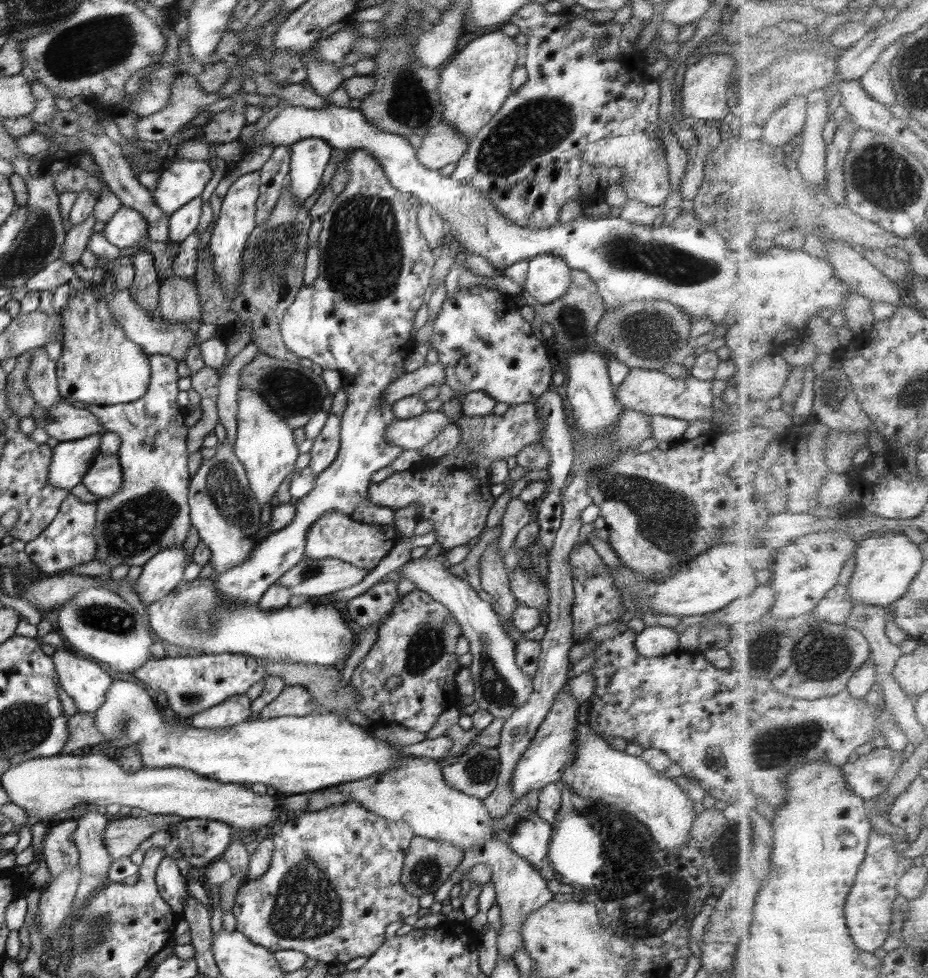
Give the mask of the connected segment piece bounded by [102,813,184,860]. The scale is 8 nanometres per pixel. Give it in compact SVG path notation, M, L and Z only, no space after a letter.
M145 814L133 818L122 816L119 820L108 822L102 835L104 844L113 860L130 855L153 834L164 830L168 832L184 820L177 815Z

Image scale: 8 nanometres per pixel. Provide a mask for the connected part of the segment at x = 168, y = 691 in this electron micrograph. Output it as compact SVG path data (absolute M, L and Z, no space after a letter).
M232 653L152 658L133 674L134 679L142 682L146 690L156 695L162 692L166 696L169 713L188 720L202 710L218 706L239 694L246 694L250 686L269 676L256 657Z

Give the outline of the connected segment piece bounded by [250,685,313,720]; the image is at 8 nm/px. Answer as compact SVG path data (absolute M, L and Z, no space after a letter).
M286 685L286 688L262 712L252 712L250 719L280 718L286 715L308 716L313 712L313 698L310 692L300 685Z

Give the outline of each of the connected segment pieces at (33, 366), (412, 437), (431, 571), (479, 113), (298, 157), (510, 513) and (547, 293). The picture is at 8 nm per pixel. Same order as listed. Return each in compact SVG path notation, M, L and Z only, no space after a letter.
M43 347L32 351L30 362L26 371L27 387L34 401L44 410L50 410L63 399L58 390L56 363L48 357Z
M424 412L424 414L407 420L397 419L392 425L386 427L385 437L389 443L398 445L403 450L420 450L429 442L432 442L448 425L453 424L454 420L448 418L442 412Z
M424 556L410 559L397 571L401 580L411 580L416 584L417 592L429 594L455 615L461 628L461 636L468 639L469 652L473 656L469 669L474 679L474 700L479 709L506 720L530 698L534 685L532 677L524 674L517 665L516 643L502 626L494 606L482 600L478 591L467 580L455 575L446 562L440 562L438 558Z
M500 29L490 30L488 32L479 33L479 37L471 40L466 47L462 48L462 50L456 55L452 56L451 62L447 61L444 67L442 68L442 72L440 74L440 83L437 86L442 104L445 106L445 110L443 113L443 120L452 123L452 126L456 127L457 133L464 135L470 142L476 134L480 132L480 129L483 128L485 124L488 124L488 121L500 110L500 107L504 104L504 101L512 94L511 87L511 75L514 73L516 65L516 60L518 60L518 44L516 43L515 37L508 36L504 34Z
M321 138L300 139L290 149L289 189L297 203L302 203L320 186L324 168L330 162L333 146Z
M511 498L499 524L501 526L501 543L498 544L500 556L504 557L506 552L515 544L515 538L520 530L532 520L528 503L522 502L519 498Z
M552 253L539 254L529 259L528 265L523 291L542 305L560 299L572 285L571 269L562 257Z

